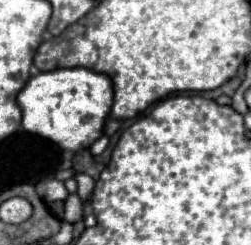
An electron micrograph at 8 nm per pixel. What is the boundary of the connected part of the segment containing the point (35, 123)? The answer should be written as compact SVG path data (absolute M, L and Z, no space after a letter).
M85 67L55 69L31 77L17 95L23 113L23 129L57 143L63 151L89 149L101 135L113 105L113 83L105 73Z

